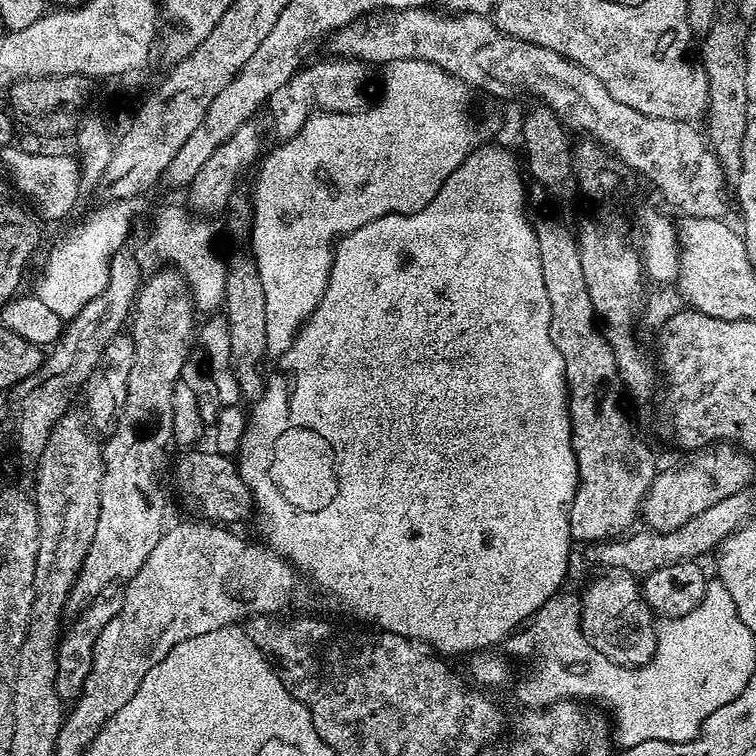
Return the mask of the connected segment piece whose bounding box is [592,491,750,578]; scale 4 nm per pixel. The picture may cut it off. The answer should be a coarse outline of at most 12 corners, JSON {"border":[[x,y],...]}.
{"border":[[747,491],[686,526],[600,542],[604,570],[643,578],[699,561],[749,519]]}

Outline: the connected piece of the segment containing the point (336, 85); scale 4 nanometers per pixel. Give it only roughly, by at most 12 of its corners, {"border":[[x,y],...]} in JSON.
{"border":[[356,58],[301,67],[267,107],[280,138],[317,110],[365,107]]}

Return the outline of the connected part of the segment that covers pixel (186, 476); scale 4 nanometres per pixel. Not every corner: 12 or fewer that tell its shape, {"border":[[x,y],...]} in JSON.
{"border":[[184,450],[172,468],[197,517],[236,526],[253,515],[237,461]]}

